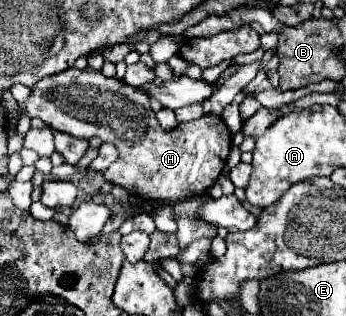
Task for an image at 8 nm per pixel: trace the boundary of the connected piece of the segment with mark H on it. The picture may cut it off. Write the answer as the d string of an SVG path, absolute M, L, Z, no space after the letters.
M70 67L40 79L30 89L26 103L18 105L18 115L22 113L30 119L42 119L54 131L82 139L100 137L102 141L114 143L120 155L112 167L104 171L104 179L146 201L182 201L204 195L220 177L230 153L232 135L218 115L202 115L196 121L180 123L176 129L164 131L146 95L94 69L80 71Z

